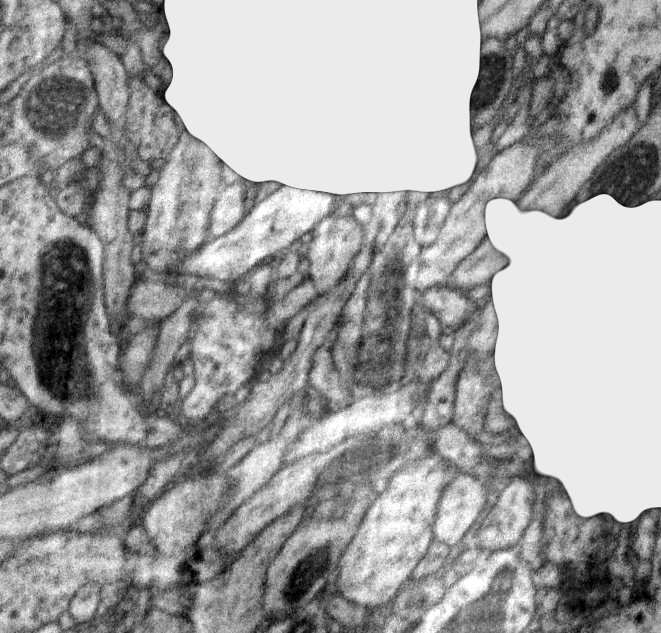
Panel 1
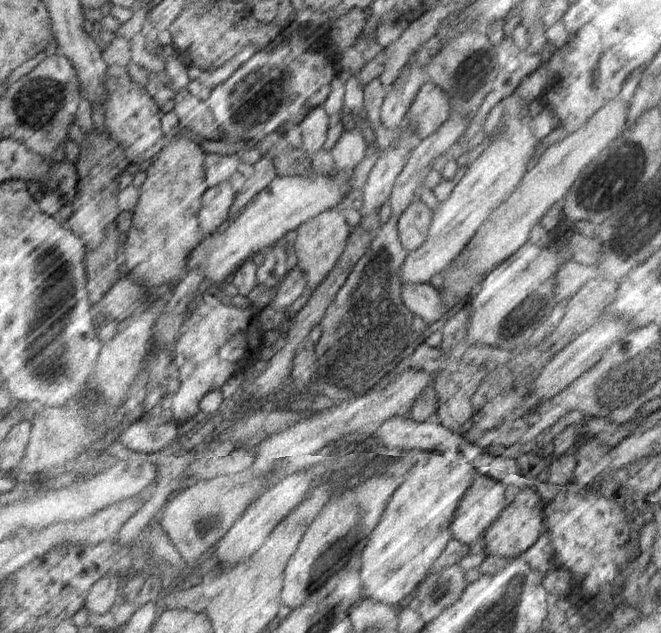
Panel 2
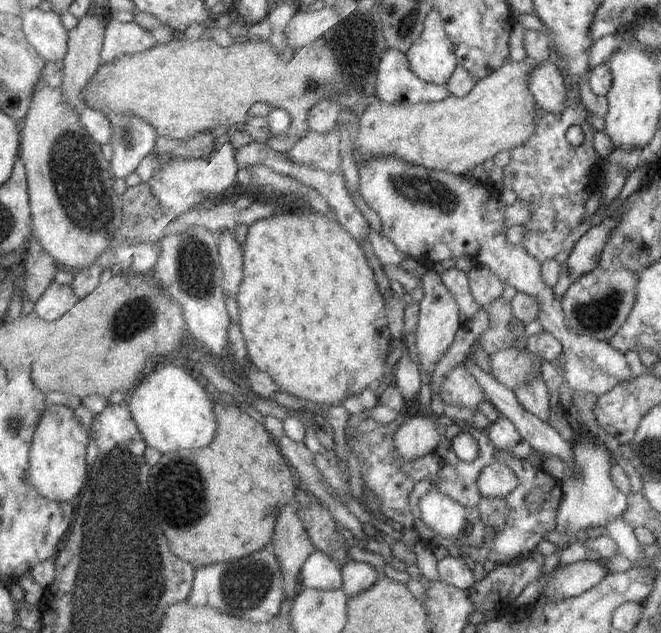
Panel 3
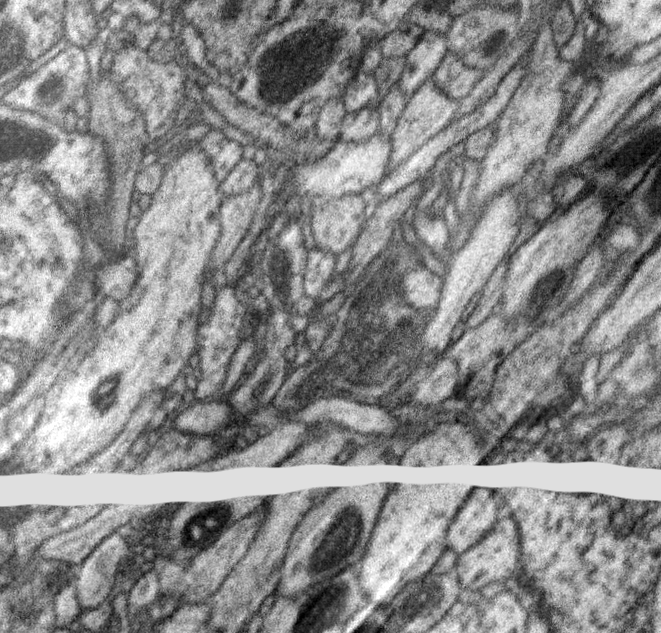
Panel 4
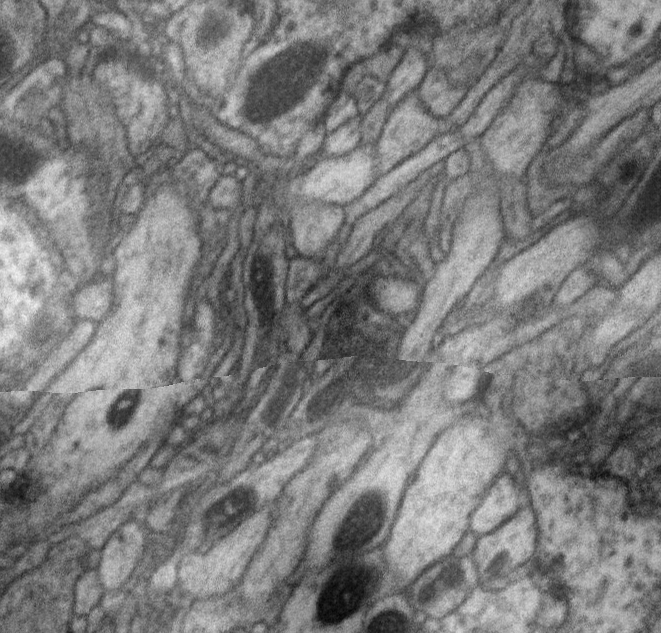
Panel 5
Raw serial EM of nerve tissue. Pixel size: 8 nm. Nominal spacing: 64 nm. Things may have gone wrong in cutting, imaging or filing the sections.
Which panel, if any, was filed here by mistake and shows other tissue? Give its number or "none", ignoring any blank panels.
3

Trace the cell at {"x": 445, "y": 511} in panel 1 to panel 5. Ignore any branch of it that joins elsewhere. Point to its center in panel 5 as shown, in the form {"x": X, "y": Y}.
{"x": 503, "y": 502}

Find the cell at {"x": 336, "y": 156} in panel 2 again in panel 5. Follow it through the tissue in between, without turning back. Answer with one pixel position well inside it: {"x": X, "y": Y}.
{"x": 344, "y": 140}

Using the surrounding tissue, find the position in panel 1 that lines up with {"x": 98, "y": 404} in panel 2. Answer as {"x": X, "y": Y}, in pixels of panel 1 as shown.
{"x": 112, "y": 404}

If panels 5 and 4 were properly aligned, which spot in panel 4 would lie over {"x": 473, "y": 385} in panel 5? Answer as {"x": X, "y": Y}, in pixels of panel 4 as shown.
{"x": 454, "y": 383}

